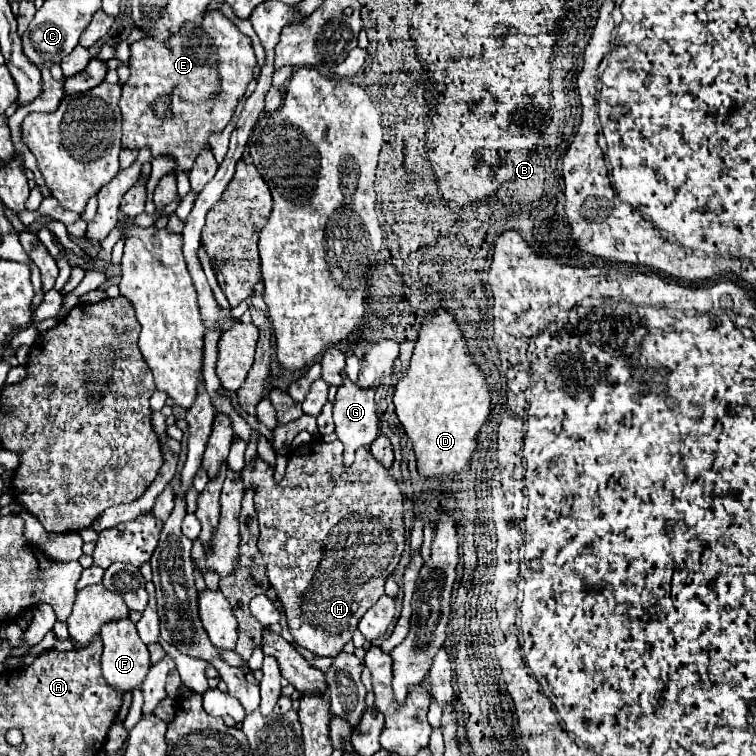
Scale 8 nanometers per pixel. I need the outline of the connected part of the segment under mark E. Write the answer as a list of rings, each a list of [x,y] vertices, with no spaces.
[[[206,11],[202,23],[184,23],[180,33],[172,33],[164,43],[156,41],[154,37],[144,37],[132,43],[130,49],[130,79],[122,87],[120,97],[120,109],[124,119],[122,147],[150,147],[154,157],[174,157],[174,161],[178,163],[176,173],[188,173],[200,151],[208,147],[208,135],[214,131],[222,131],[230,123],[240,97],[244,97],[246,87],[252,81],[256,57],[250,39],[244,33],[240,33],[240,29],[222,11]]]

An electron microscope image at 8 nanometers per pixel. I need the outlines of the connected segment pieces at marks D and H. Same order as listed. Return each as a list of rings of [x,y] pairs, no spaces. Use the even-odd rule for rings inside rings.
[[[436,309],[422,319],[422,327],[418,333],[418,341],[410,359],[410,367],[398,379],[394,393],[396,415],[404,425],[408,437],[414,443],[414,453],[418,459],[418,471],[424,477],[440,477],[450,473],[460,473],[470,465],[470,457],[474,453],[474,439],[482,427],[482,411],[488,401],[482,397],[482,371],[470,357],[464,335],[456,323],[456,319],[446,309]]]
[[[310,441],[292,449],[286,475],[280,481],[274,479],[274,469],[258,455],[240,471],[244,491],[254,489],[260,525],[258,547],[270,585],[284,605],[288,631],[296,645],[306,647],[318,657],[336,657],[352,639],[362,615],[384,595],[384,583],[396,569],[406,543],[402,493],[392,473],[372,457],[368,447],[360,447],[356,461],[346,467],[342,463],[342,449],[340,441]]]

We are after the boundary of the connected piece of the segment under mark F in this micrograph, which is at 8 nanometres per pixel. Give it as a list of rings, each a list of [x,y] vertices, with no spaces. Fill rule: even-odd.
[[[126,617],[126,619],[116,619],[116,621],[108,621],[102,625],[100,629],[100,639],[104,641],[104,653],[102,653],[102,673],[104,679],[118,687],[120,691],[132,691],[134,687],[138,687],[150,669],[150,657],[148,657],[148,649],[142,643],[142,639],[138,637],[136,625]]]

